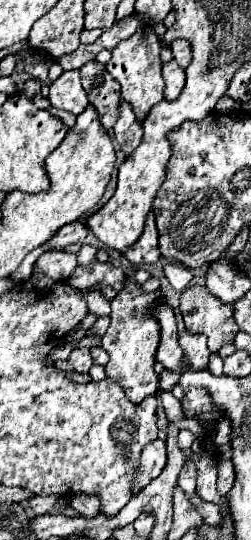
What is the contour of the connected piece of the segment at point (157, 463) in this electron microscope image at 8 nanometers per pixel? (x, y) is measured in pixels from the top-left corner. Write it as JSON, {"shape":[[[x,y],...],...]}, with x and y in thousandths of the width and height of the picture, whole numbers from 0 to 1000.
{"shape":[[[614,815],[566,833],[558,867],[550,867],[526,911],[550,915],[598,889],[614,889],[645,874],[653,863],[661,863],[661,822],[653,815]]]}

